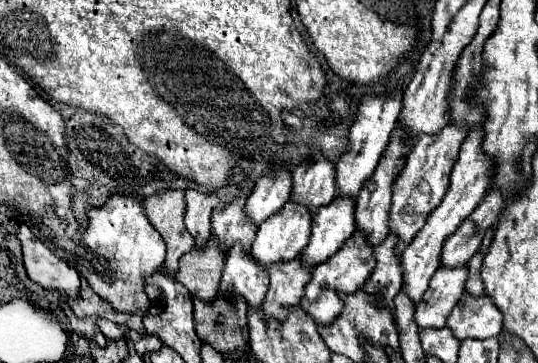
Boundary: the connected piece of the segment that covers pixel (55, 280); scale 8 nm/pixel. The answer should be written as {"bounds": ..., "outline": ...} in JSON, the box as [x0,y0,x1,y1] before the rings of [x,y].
{"bounds":[16,225,80,297],"outline":[[[20,225],[16,237],[22,243],[24,253],[24,267],[28,277],[42,285],[44,289],[56,289],[70,297],[78,295],[80,289],[80,275],[72,269],[64,259],[56,257],[40,239],[30,237],[26,233],[26,225]]]}

